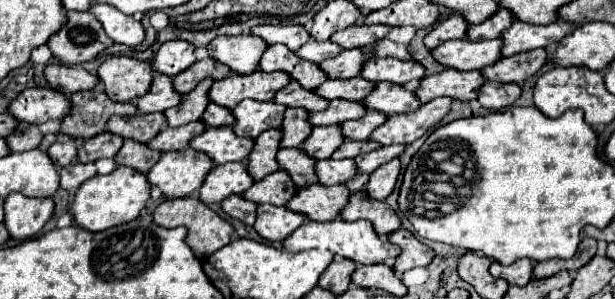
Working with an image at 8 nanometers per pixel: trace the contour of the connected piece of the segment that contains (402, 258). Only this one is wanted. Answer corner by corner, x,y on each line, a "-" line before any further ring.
397,229
395,233
389,235
389,241
401,247
401,255
397,257
397,261
393,265
393,269
397,273
405,273
419,265
425,267
435,259
435,251
431,247
423,245
421,241
417,241
417,237
407,229

